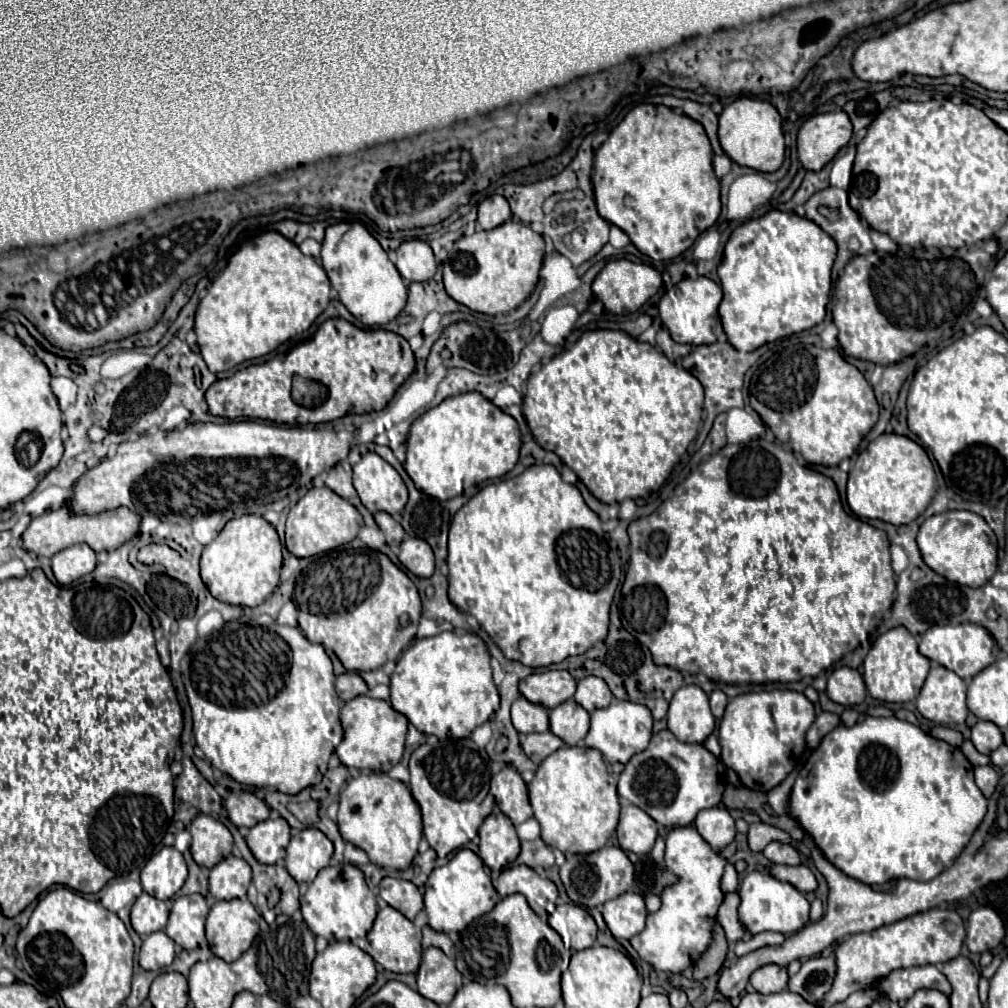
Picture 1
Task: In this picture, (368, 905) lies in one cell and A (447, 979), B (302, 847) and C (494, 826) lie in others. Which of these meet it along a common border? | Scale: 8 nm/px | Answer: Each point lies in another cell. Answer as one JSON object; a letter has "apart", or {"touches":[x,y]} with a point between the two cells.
{"A":"apart","B":{"touches":[317,873]},"C":"apart"}

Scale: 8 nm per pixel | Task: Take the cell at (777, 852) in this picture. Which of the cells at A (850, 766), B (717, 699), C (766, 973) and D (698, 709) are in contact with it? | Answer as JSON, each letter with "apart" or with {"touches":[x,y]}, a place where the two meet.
{"A":"apart","B":"apart","C":"apart","D":"apart"}

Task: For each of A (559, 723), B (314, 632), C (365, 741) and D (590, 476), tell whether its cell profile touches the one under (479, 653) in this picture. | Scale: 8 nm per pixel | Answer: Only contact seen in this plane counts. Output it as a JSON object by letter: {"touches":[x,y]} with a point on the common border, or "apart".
{"A":"apart","B":{"touches":[403,651]},"C":{"touches":[399,711]},"D":"apart"}

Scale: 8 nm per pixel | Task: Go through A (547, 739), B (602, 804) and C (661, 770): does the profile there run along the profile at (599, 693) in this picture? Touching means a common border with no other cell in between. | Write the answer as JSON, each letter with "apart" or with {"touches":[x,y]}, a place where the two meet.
{"A":"apart","B":"apart","C":"apart"}

